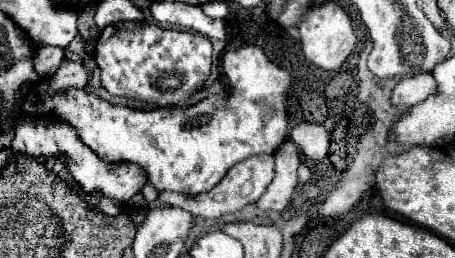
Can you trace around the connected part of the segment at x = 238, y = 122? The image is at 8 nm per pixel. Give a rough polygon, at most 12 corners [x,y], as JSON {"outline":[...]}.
{"outline":[[225,52],[233,92],[131,110],[79,88],[21,114],[73,126],[159,192],[213,190],[287,134],[289,72]]}

